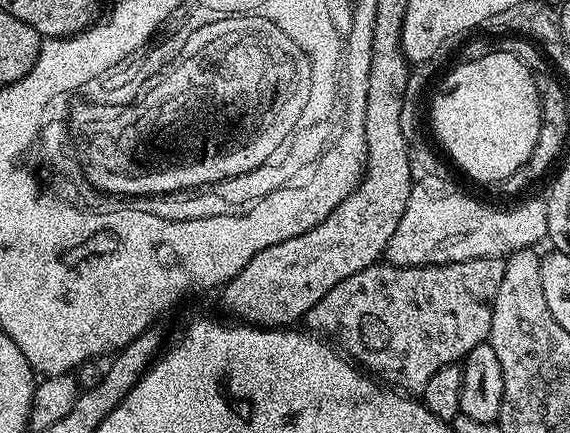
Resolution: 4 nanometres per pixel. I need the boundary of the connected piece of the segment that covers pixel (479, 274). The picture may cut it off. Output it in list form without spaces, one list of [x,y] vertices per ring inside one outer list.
[[[501,257],[468,259],[462,263],[438,263],[436,267],[394,267],[388,261],[378,261],[373,266],[347,277],[347,281],[339,281],[339,285],[335,285],[335,289],[331,289],[331,293],[327,293],[327,297],[323,297],[323,301],[319,301],[319,305],[315,305],[307,312],[304,322],[310,332],[332,341],[352,362],[360,365],[366,372],[380,377],[386,384],[392,385],[402,392],[419,393],[423,389],[427,389],[427,381],[431,381],[431,377],[439,369],[443,369],[443,365],[461,363],[465,355],[471,353],[471,349],[475,349],[475,345],[488,340],[495,293],[499,289],[499,281],[503,281],[504,272],[505,259]]]

